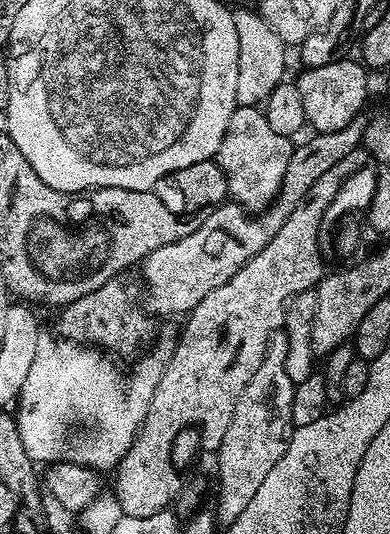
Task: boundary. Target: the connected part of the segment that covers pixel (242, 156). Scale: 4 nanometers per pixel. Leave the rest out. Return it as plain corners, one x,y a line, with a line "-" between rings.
253,105
235,108
217,154
227,180
230,200
248,211
266,209
278,195
281,179
285,179
285,167
291,158
292,148
292,138
277,135
277,131
269,127
269,119
262,108

